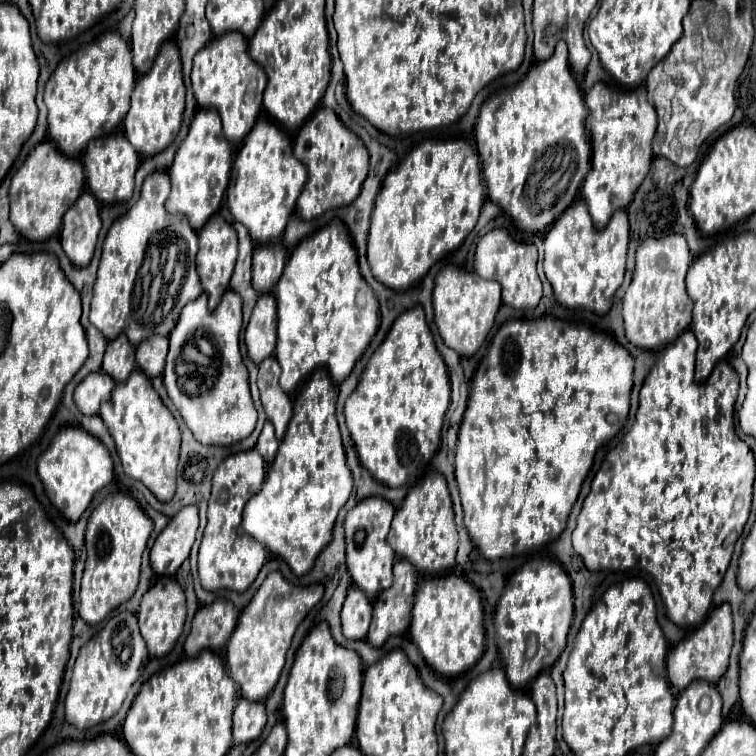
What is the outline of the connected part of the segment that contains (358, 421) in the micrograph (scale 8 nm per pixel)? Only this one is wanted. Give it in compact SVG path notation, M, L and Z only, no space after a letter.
M421 305L407 309L401 313L385 341L371 355L357 389L349 395L345 403L345 421L351 433L351 439L357 449L357 457L361 465L381 483L389 487L403 487L413 483L419 475L423 475L431 457L439 449L443 415L449 407L451 385L443 357L439 355L433 335L425 323L425 311Z

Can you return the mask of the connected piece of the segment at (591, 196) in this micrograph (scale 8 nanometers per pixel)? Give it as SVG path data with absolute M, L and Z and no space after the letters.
M597 83L587 95L585 105L589 109L587 115L587 129L591 133L593 157L591 157L591 171L583 183L583 197L589 205L593 223L597 229L603 229L611 215L619 209L625 209L639 183L643 183L651 161L651 139L657 127L657 113L647 99L647 89L619 89Z

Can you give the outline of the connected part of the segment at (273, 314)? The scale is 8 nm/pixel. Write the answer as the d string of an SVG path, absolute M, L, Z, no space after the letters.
M261 295L257 299L257 305L253 309L253 315L251 315L251 319L247 323L247 329L245 329L245 345L247 345L249 359L255 365L259 365L265 357L273 355L275 343L277 343L277 303L275 303L275 297L273 295Z

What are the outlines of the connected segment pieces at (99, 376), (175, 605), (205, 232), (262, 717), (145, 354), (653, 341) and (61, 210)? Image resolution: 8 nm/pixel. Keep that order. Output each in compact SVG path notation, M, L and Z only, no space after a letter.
M103 371L87 375L77 387L75 387L75 405L83 415L97 415L103 401L111 399L111 391L115 387L115 381L109 375L103 375Z
M161 577L143 595L137 619L139 619L141 637L145 639L151 657L165 657L175 647L175 643L183 631L183 623L185 623L185 593L179 587L179 583L173 577Z
M213 215L199 231L199 253L197 253L197 273L203 291L209 295L209 311L217 309L219 299L229 289L229 279L233 275L235 261L237 261L237 233L221 215Z
M239 699L233 711L233 741L237 745L255 741L267 723L265 703Z
M153 335L137 347L137 365L147 377L159 377L165 367L165 357L169 351L169 339Z
M667 235L663 239L645 239L637 247L637 263L633 281L623 297L623 325L627 339L645 351L657 351L675 341L691 327L693 303L685 291L685 275L693 255L683 235Z
M49 141L39 143L11 179L9 203L15 231L29 241L47 241L59 233L67 207L71 207L83 191L83 179L83 165L77 159L65 157Z

